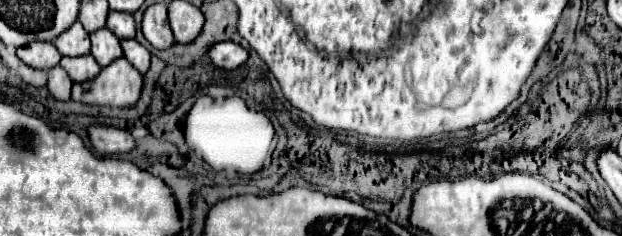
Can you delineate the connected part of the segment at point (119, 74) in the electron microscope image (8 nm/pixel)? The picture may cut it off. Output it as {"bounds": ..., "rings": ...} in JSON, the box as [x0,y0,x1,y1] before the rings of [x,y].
{"bounds":[72,59,142,107],"rings":[[[118,59],[104,67],[100,75],[86,83],[74,83],[72,99],[100,107],[134,107],[142,93],[142,75],[126,61]]]}

